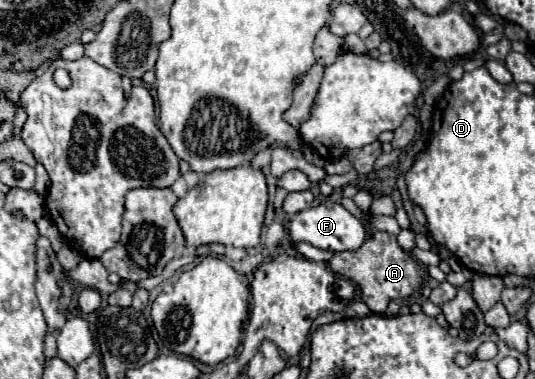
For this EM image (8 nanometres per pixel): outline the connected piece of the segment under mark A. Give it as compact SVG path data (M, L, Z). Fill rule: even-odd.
M388 232L366 234L364 244L354 252L334 252L334 256L328 260L328 266L336 274L348 278L358 288L360 298L368 304L372 312L386 312L390 300L408 298L426 280L426 268L408 252L404 252L398 246L396 236Z

